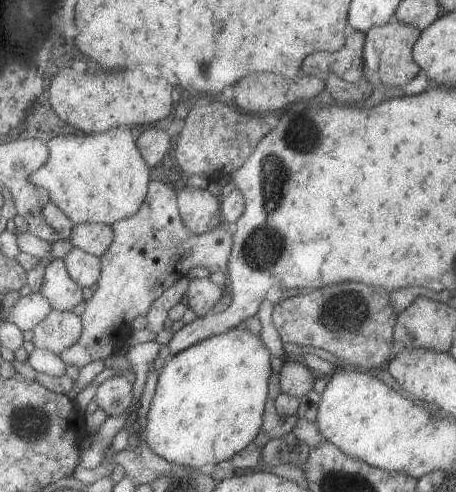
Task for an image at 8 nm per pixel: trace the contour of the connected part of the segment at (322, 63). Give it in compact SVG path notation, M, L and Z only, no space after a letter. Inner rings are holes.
M349 30L344 46L339 51L320 51L306 56L301 64L301 74L325 77L333 72L349 83L357 83L363 77L365 44L366 37L363 32Z

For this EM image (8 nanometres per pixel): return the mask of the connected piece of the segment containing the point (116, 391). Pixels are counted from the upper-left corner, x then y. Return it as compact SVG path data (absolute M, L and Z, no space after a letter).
M124 375L107 378L98 386L93 401L108 417L122 415L132 406L132 384Z

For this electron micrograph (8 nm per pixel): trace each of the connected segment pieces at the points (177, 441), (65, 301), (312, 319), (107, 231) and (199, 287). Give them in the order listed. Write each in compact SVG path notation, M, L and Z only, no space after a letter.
M242 325L224 334L208 337L168 358L160 371L143 428L143 439L148 448L169 463L197 470L210 470L229 461L250 444L262 428L264 404L269 398L268 378L272 372L270 356L271 351L260 335Z
M64 258L49 264L42 292L59 311L74 311L85 302L84 287L71 275Z
M342 282L276 303L273 305L273 323L283 342L326 350L344 360L345 368L366 372L380 370L392 358L391 346L398 316L390 305L389 295L387 290L374 286Z
M82 223L75 225L72 240L84 252L103 256L115 240L115 231L110 225L102 223Z
M209 277L193 278L189 282L186 296L188 306L192 308L197 317L203 317L223 297L227 288L220 288Z

